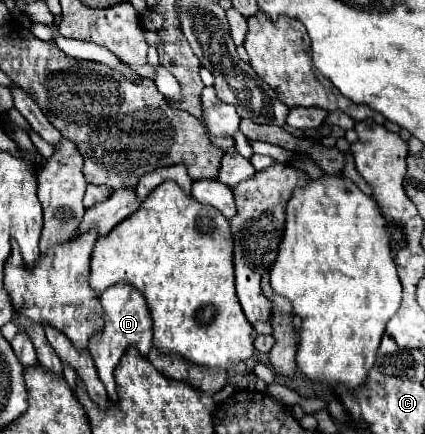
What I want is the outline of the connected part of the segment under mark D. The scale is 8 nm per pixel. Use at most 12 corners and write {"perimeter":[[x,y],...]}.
{"perimeter":[[128,282],[102,292],[104,328],[88,352],[108,398],[128,346],[152,348],[144,294]]}

